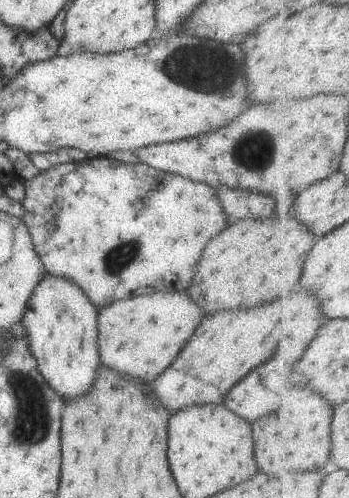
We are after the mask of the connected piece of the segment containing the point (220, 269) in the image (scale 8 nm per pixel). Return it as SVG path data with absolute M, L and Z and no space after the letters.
M288 211L285 217L279 213L275 219L243 219L227 224L201 249L195 275L191 277L185 293L205 315L239 305L251 307L269 303L281 293L289 295L301 287L303 265L315 245L315 239L315 233Z

